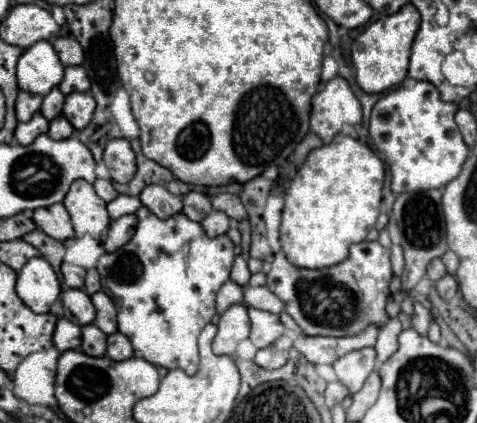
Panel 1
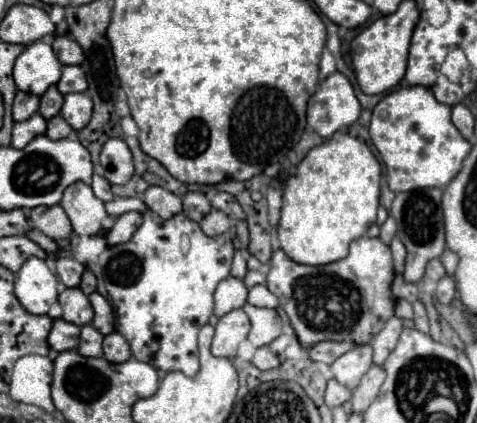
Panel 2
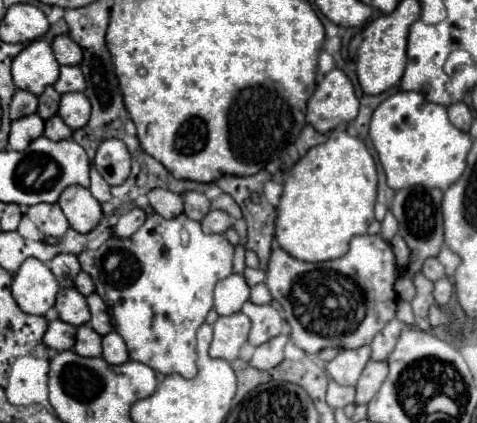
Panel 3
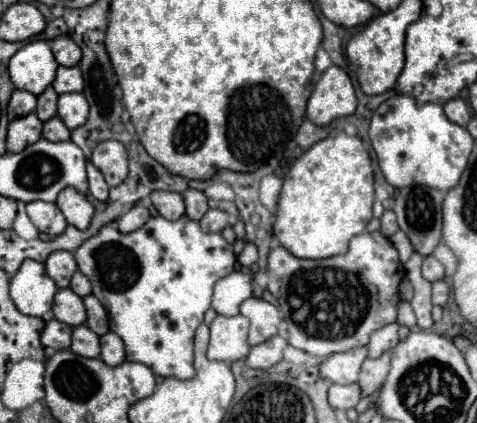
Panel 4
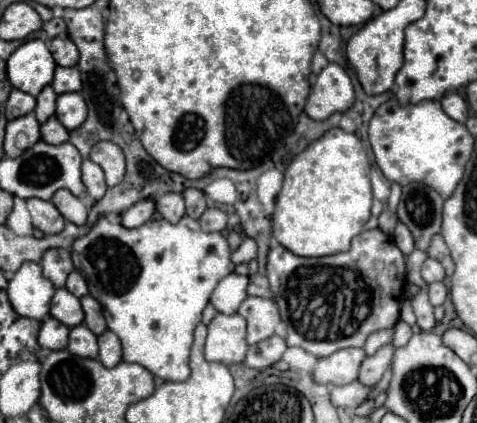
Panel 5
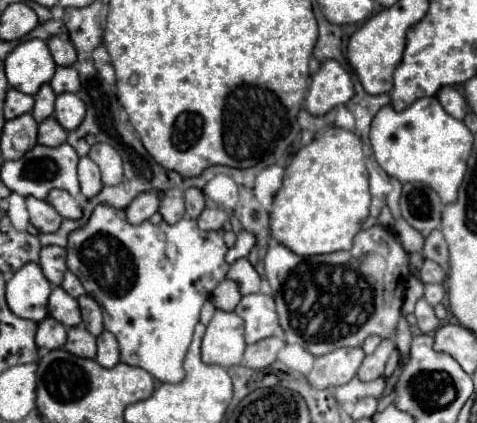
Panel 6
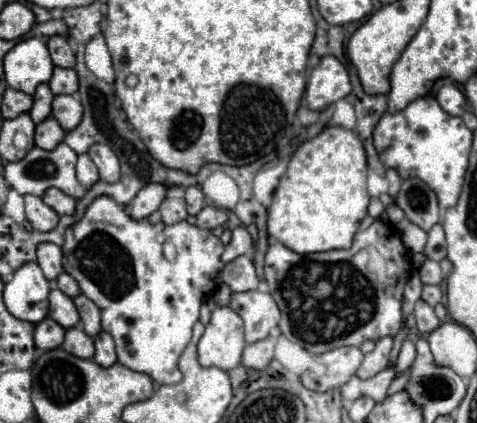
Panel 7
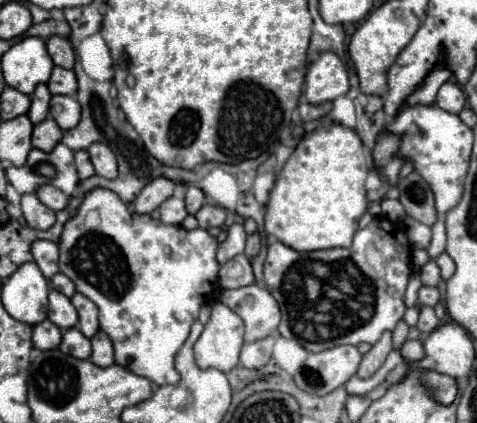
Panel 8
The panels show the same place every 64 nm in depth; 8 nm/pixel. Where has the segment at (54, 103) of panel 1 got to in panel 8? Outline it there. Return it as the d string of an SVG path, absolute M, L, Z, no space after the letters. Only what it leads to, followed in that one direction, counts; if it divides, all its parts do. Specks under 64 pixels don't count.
M38 84L34 94L32 94L32 106L28 110L28 118L32 120L32 124L38 124L38 122L42 122L48 116L50 98L52 98L52 94L48 92L48 86L46 84Z

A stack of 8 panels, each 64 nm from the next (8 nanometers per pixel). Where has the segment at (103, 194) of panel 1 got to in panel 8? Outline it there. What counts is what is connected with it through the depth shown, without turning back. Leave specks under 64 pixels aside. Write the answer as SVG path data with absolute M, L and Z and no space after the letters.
M86 150L76 152L76 170L78 170L78 176L80 176L82 180L86 180L86 178L90 178L90 176L94 176L94 174L96 174Z

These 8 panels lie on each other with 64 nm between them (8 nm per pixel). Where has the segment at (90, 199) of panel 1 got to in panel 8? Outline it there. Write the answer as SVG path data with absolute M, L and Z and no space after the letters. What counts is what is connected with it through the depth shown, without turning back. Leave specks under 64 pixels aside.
M42 186L42 188L36 192L36 196L40 198L42 204L46 204L48 208L52 208L54 212L64 210L64 208L68 206L68 196L66 196L64 192L60 192L58 188L54 188L54 186Z

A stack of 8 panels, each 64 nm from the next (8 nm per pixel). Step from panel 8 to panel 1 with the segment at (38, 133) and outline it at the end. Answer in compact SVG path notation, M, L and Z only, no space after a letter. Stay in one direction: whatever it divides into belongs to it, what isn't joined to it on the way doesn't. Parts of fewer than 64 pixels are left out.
M60 114L56 116L52 122L50 122L50 130L48 130L48 136L54 138L54 140L66 140L74 134L74 126Z

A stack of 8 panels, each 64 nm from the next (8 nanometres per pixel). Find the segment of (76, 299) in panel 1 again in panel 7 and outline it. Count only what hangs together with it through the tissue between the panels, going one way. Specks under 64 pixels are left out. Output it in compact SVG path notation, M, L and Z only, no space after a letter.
M54 288L50 292L50 312L48 316L52 320L56 320L62 328L74 328L80 324L80 316L78 310L74 306L74 300L70 296L66 296L64 292L60 292L58 288Z

